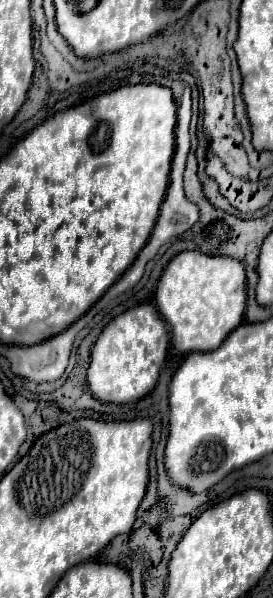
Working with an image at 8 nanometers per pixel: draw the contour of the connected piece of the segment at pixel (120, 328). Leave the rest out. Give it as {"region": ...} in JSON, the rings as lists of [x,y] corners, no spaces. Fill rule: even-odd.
{"region":[[[151,304],[135,306],[115,316],[99,334],[91,350],[91,362],[87,366],[87,384],[95,398],[113,404],[127,404],[147,396],[159,378],[169,348],[169,332]]]}

